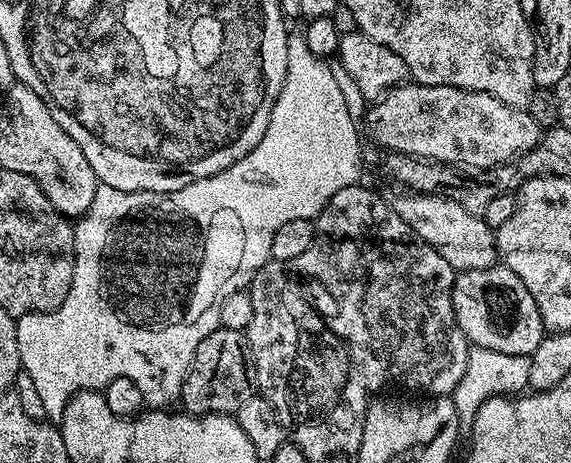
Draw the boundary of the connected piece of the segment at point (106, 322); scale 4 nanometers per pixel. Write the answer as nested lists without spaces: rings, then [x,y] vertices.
[[[290,34],[287,41],[287,77],[283,81],[283,89],[275,101],[275,109],[271,109],[271,121],[267,121],[267,133],[263,133],[263,141],[247,153],[235,165],[226,171],[215,173],[211,177],[203,177],[191,181],[178,191],[124,191],[111,189],[111,185],[101,183],[95,189],[95,201],[85,211],[85,214],[76,220],[73,233],[73,280],[69,286],[67,297],[63,305],[53,311],[36,311],[30,315],[23,315],[17,319],[17,340],[19,341],[19,357],[24,378],[29,378],[41,407],[46,411],[48,418],[53,421],[60,420],[63,409],[67,405],[69,396],[82,389],[103,389],[115,377],[127,377],[139,385],[139,393],[143,393],[146,404],[153,409],[165,409],[169,403],[177,403],[181,398],[181,386],[184,385],[185,375],[192,368],[192,359],[199,343],[208,334],[221,327],[219,309],[231,293],[243,291],[253,282],[257,271],[264,263],[270,262],[271,240],[275,232],[287,221],[300,219],[316,220],[317,214],[324,209],[327,201],[339,193],[339,189],[347,189],[358,182],[361,175],[361,139],[357,136],[358,124],[347,113],[347,104],[343,101],[343,92],[339,90],[334,75],[331,73],[329,63],[324,58],[316,56],[308,48],[304,34]]]

